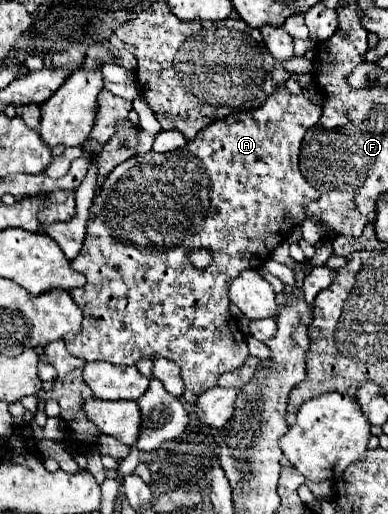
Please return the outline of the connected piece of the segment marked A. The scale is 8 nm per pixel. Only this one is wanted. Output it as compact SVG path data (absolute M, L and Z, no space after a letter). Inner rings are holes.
M281 86L281 90L277 90L277 94L271 94L265 100L265 106L259 106L257 110L247 110L245 114L235 114L233 118L225 118L221 122L213 122L213 126L207 126L205 130L201 130L201 134L197 134L197 138L193 138L191 142L187 142L183 148L173 150L173 152L165 152L165 154L157 154L157 152L147 152L147 154L135 154L133 158L121 162L119 166L115 166L103 186L99 188L99 192L93 198L93 204L89 208L91 216L87 220L87 236L85 236L85 244L79 252L79 256L75 258L75 262L71 262L71 268L85 274L87 282L83 288L75 288L71 290L71 298L75 300L75 304L83 310L83 328L81 334L71 334L69 338L65 338L67 342L67 350L77 356L83 358L87 362L95 362L95 360L103 360L103 362L111 362L111 364L135 364L139 358L155 358L155 356L165 356L173 362L179 364L181 368L181 376L185 382L185 392L183 392L183 400L187 404L195 404L197 398L201 396L201 392L217 386L217 380L223 372L235 370L239 368L245 358L249 356L247 350L247 342L245 336L237 336L237 326L233 326L235 322L231 322L231 312L229 312L229 284L237 278L237 274L241 270L247 268L261 268L271 252L275 250L277 244L281 244L289 232L293 230L295 224L303 222L303 212L305 212L305 204L313 198L317 198L317 190L313 190L305 178L299 172L299 146L301 140L305 136L305 132L317 124L321 116L321 106L309 102L307 98L303 98L301 94L291 96L285 86ZM195 248L209 248L211 252L211 264L207 268L195 268L189 260L189 254Z

